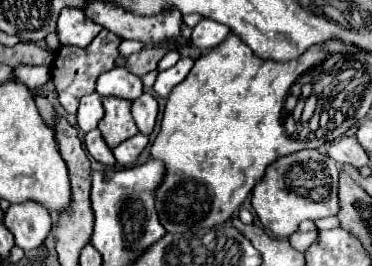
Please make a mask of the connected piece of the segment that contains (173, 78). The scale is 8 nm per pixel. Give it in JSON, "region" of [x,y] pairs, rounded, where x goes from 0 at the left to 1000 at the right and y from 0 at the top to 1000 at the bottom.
{"region":[[[487,211],[487,226],[481,226],[465,256],[427,271],[427,286],[422,286],[417,316],[411,316],[411,338],[417,338],[433,368],[449,368],[454,346],[460,346],[460,331],[470,331],[481,308],[497,301],[497,286],[508,278],[513,248],[519,248],[519,226],[513,226],[508,211]]]}

